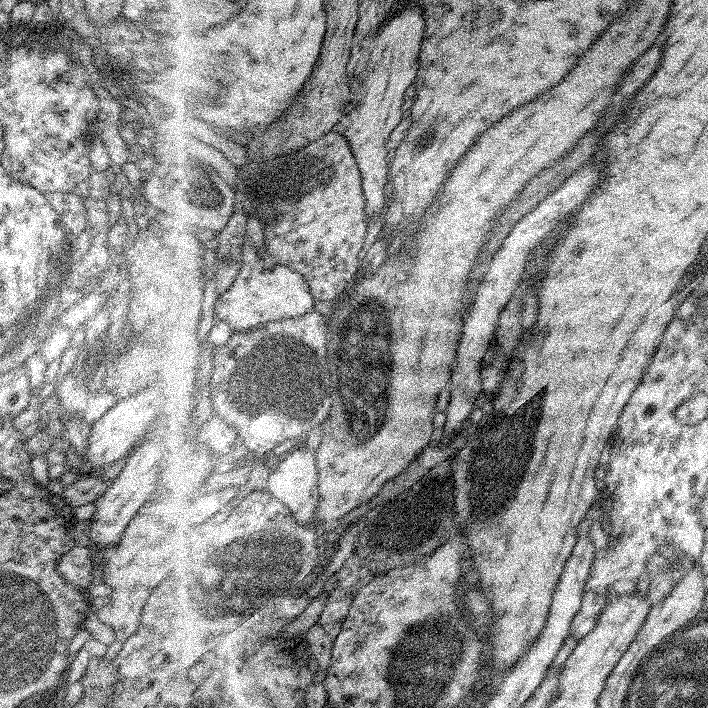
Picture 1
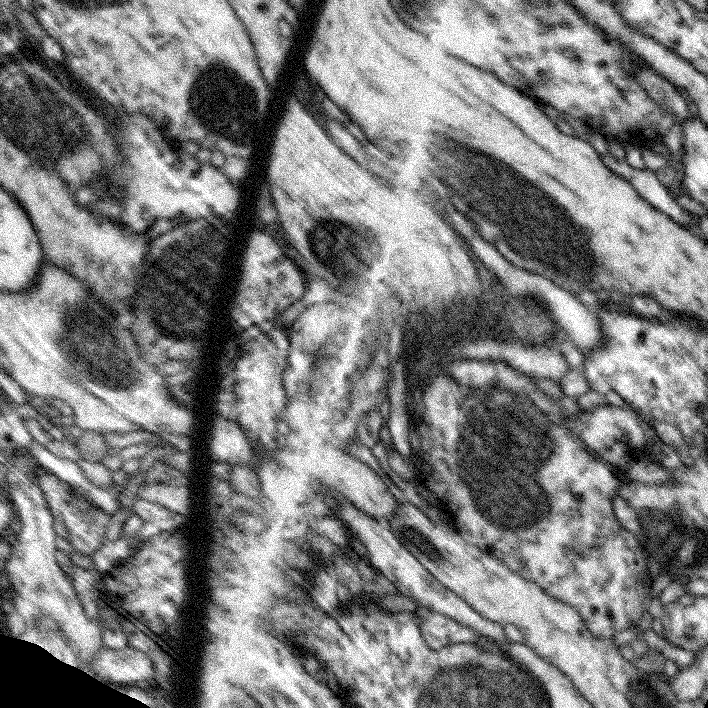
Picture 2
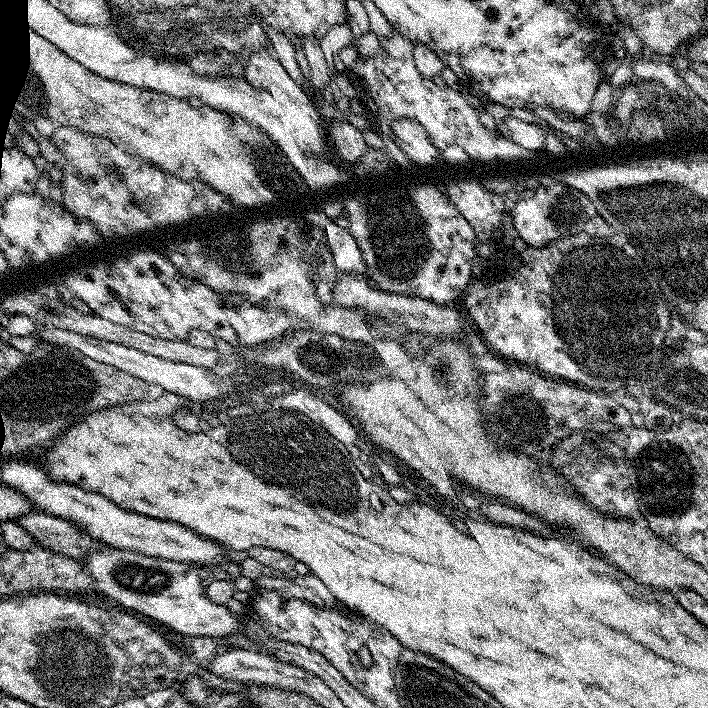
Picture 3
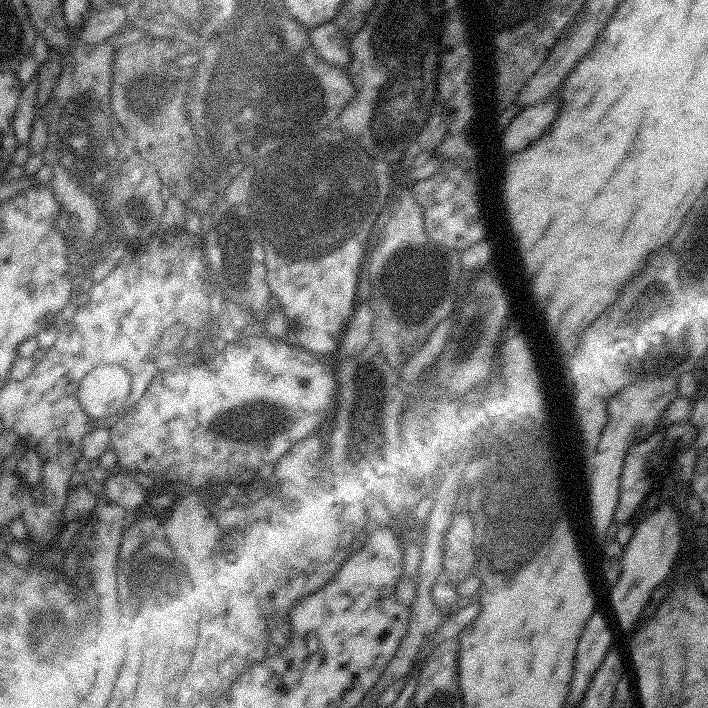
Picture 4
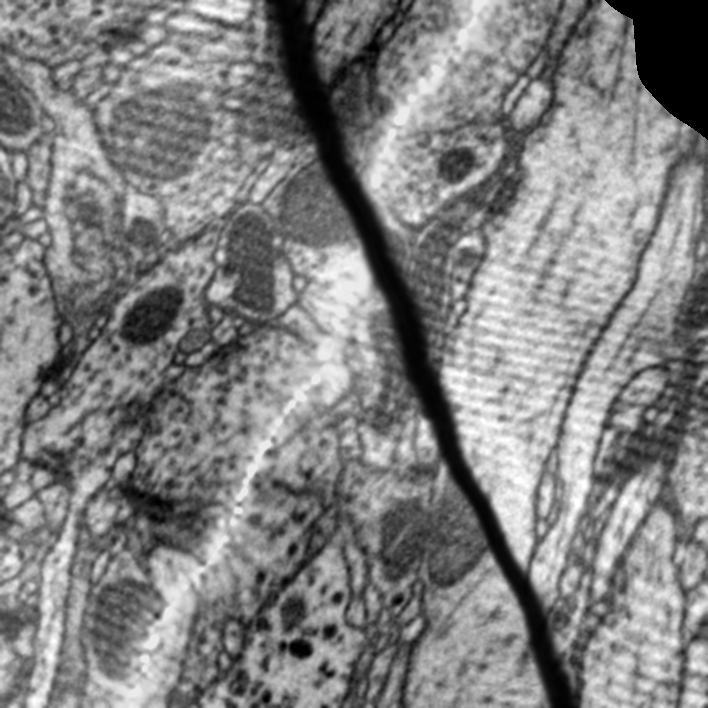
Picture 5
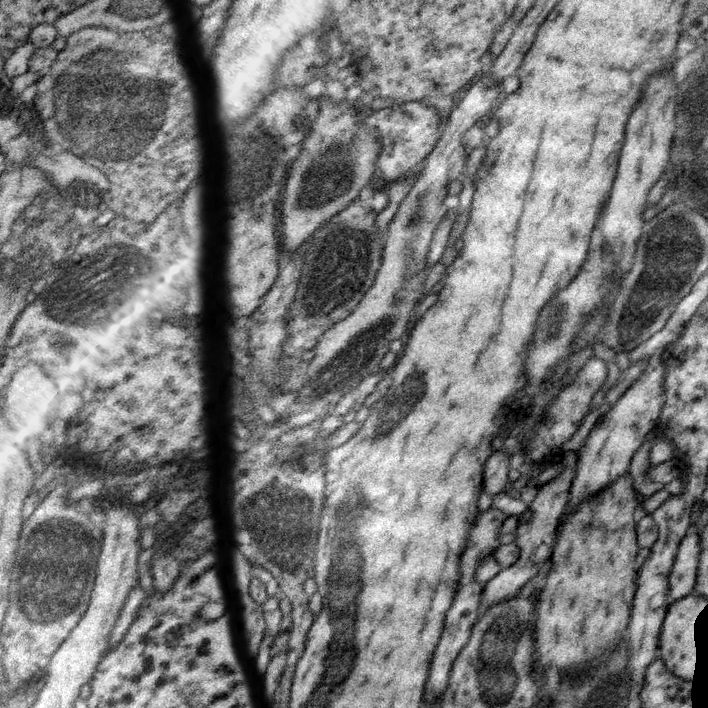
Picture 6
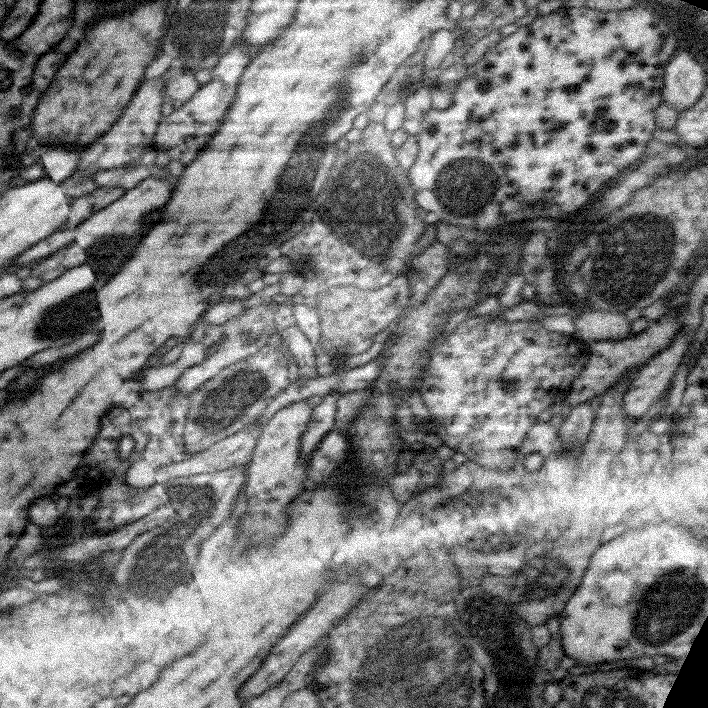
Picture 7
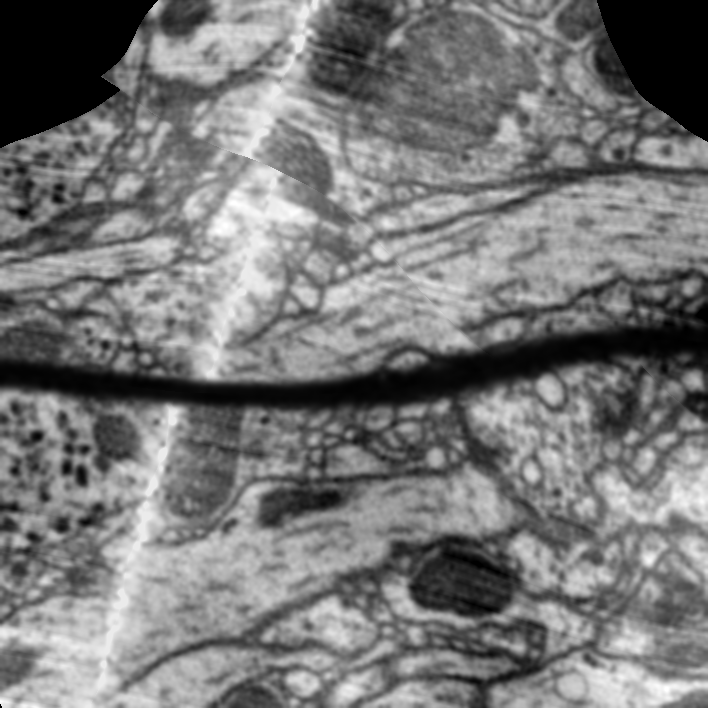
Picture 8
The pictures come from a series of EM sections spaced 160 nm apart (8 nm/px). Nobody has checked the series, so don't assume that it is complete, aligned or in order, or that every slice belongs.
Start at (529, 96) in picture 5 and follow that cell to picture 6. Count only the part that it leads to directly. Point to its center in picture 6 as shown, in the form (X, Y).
(351, 352)

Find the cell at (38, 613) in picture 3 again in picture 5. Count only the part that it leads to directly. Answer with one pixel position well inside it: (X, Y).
(630, 671)

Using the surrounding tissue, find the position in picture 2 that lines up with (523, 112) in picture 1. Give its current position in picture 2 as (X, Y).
(253, 45)

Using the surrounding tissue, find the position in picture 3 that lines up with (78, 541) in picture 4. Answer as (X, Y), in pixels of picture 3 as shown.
(272, 18)

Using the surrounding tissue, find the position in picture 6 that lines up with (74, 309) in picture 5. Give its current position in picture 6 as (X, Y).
(10, 268)

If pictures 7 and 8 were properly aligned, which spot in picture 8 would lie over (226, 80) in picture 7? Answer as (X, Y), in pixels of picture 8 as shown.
(259, 661)

